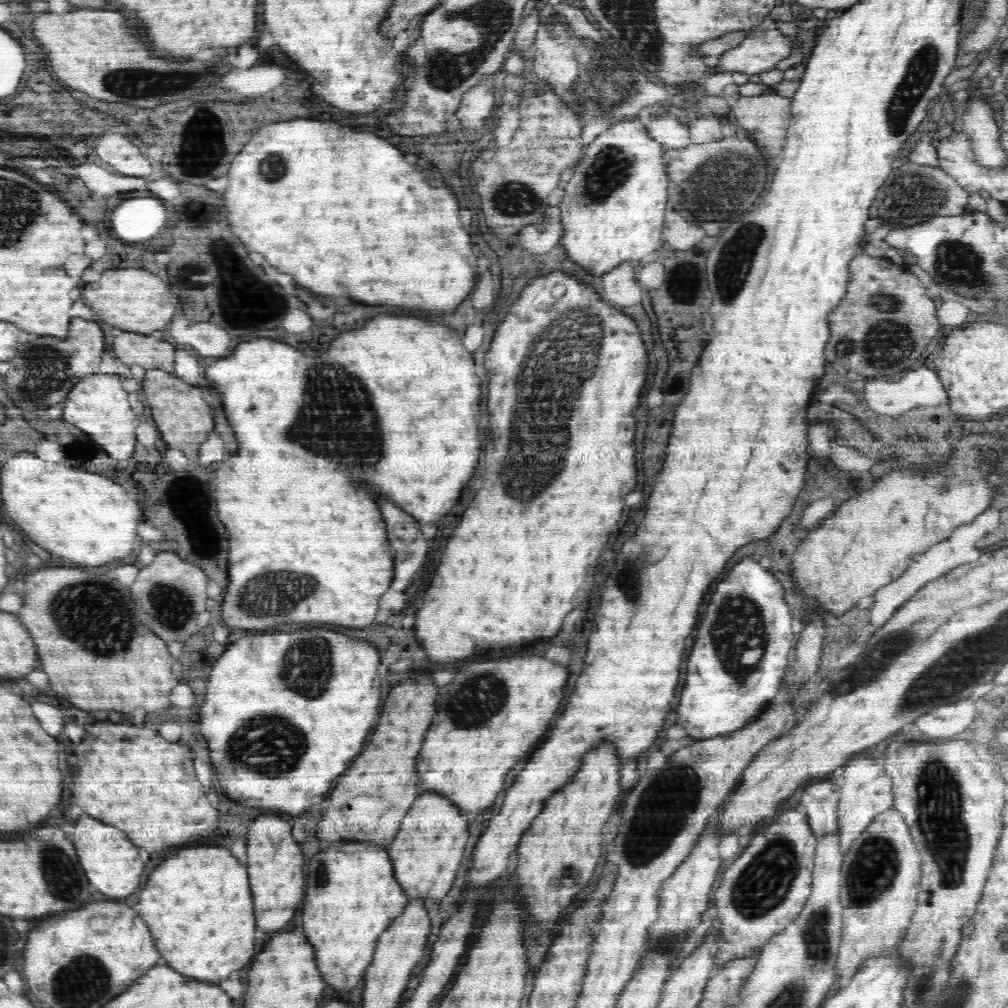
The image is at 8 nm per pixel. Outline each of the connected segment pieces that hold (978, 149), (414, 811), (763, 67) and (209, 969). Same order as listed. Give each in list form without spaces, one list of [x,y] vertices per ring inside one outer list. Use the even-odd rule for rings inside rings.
[[[982,94],[982,99],[968,99],[965,102],[964,114],[962,114],[962,131],[972,141],[974,160],[978,161],[982,167],[988,167],[990,170],[1003,169],[1003,166],[1007,163],[1007,154],[1000,146],[999,126],[996,125],[992,106],[985,101],[985,98],[986,95]]]
[[[422,794],[400,824],[400,832],[390,844],[390,860],[394,862],[394,876],[408,898],[438,900],[446,896],[456,880],[468,840],[468,818],[453,802],[442,794]]]
[[[753,27],[738,46],[721,54],[715,70],[742,72],[744,75],[760,74],[777,68],[778,62],[788,57],[794,47],[802,48],[800,38],[791,42],[778,29],[763,32]]]
[[[198,846],[186,848],[162,862],[148,878],[140,892],[140,914],[152,930],[152,938],[158,952],[164,956],[170,968],[180,974],[198,978],[200,982],[222,982],[234,970],[244,968],[254,956],[254,904],[248,886],[246,868],[220,846]]]

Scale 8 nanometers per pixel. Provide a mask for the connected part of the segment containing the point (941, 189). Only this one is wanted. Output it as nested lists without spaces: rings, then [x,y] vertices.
[[[906,162],[900,168],[893,169],[886,182],[880,187],[870,208],[870,219],[890,229],[908,228],[931,222],[942,216],[964,214],[968,209],[969,194],[940,167]]]

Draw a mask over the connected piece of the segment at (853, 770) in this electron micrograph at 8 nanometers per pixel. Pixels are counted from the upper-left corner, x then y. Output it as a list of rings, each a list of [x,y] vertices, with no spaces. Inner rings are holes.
[[[868,756],[852,759],[843,766],[840,774],[840,802],[838,805],[838,831],[840,850],[845,855],[849,848],[861,836],[861,832],[873,821],[878,814],[884,814],[893,808],[893,782],[887,776],[886,769],[880,761]]]

